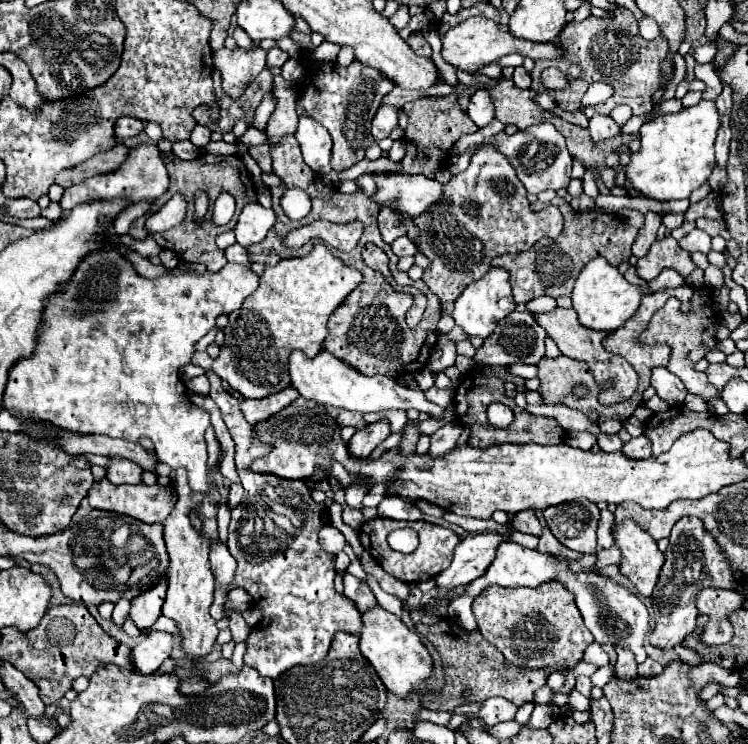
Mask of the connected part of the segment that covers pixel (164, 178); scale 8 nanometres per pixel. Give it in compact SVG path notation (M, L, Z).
M138 144L136 148L130 148L130 154L124 160L124 164L118 166L108 176L106 174L94 176L94 178L88 178L88 180L68 188L62 196L62 200L60 200L60 206L62 206L62 210L70 210L70 208L74 208L76 204L82 204L82 202L110 200L110 198L116 198L116 196L126 196L130 202L136 204L144 198L162 196L168 190L168 184L170 184L168 170L166 170L166 164L162 160L162 154L160 154L158 146L156 144Z

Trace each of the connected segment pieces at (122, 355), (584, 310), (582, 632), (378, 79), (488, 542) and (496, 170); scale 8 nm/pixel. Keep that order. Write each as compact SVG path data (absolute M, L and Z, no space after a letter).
M100 250L100 252L92 252L84 258L84 262L80 262L80 266L76 268L76 272L72 274L70 282L64 286L64 290L58 294L52 294L52 298L46 300L46 310L44 310L44 322L40 326L40 336L38 336L38 346L32 358L20 360L14 364L14 368L10 370L8 376L8 384L6 384L6 392L4 392L4 404L8 404L10 412L38 412L40 420L48 420L64 430L72 430L72 432L82 432L82 434L104 434L110 438L122 438L122 440L130 440L130 442L138 442L140 438L150 438L154 442L154 450L160 458L160 462L168 464L172 470L178 468L186 468L188 470L188 482L190 488L194 492L200 494L208 494L210 490L210 482L208 482L208 470L206 470L206 442L204 442L204 430L210 426L210 416L204 408L196 406L192 400L188 400L188 392L186 386L180 378L180 370L190 364L190 358L194 354L194 342L198 342L208 330L212 330L214 320L220 314L230 314L234 310L238 310L244 302L244 298L248 298L252 294L252 290L258 288L258 276L242 266L242 264L226 264L220 272L204 272L204 274L196 274L196 272L180 272L178 268L174 268L172 272L158 276L154 280L148 280L144 276L140 276L132 264L118 254L116 250Z
M594 258L584 266L580 276L576 278L574 292L572 292L572 308L578 314L578 322L590 330L600 332L612 332L620 328L632 314L638 310L642 296L648 292L648 288L636 288L632 286L616 266L610 266L604 258Z
M548 582L538 588L488 586L474 600L472 612L482 636L516 666L538 670L558 666L560 670L570 670L582 658L584 648L594 642L572 592L564 590L560 582Z
M294 18L294 30L292 30L292 40L300 44L302 50L302 60L306 68L306 74L302 78L302 86L298 90L298 100L296 100L296 110L298 116L308 116L320 122L332 136L334 148L332 148L332 168L336 172L348 170L356 162L364 158L364 150L374 144L376 140L370 138L370 122L384 98L394 86L384 78L384 74L376 74L376 70L368 66L360 66L360 62L352 62L350 66L340 66L338 62L314 62L310 54L316 50L310 42L312 30L308 30L308 24L304 18Z
M484 532L464 538L456 546L456 554L450 568L436 576L438 586L436 598L450 602L452 590L456 586L466 586L476 578L480 578L484 570L488 570L488 566L494 562L496 546L500 546L500 542L504 540L508 540L508 534L498 532Z
M494 146L478 150L470 166L444 184L444 198L412 222L420 230L416 248L430 260L422 280L440 302L454 302L470 282L482 278L482 274L490 270L492 258L526 252L540 238L548 234L554 238L562 232L560 210L548 206L540 212L532 212L522 182L510 162L496 152Z

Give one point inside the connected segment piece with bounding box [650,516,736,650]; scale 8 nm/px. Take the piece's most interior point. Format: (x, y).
(692, 562)

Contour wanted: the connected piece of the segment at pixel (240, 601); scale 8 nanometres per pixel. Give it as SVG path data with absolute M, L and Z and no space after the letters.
M234 588L234 590L230 592L228 604L224 604L224 608L236 608L236 610L240 610L240 614L242 614L242 612L246 612L246 610L250 608L250 604L252 604L250 596L248 596L242 588Z

